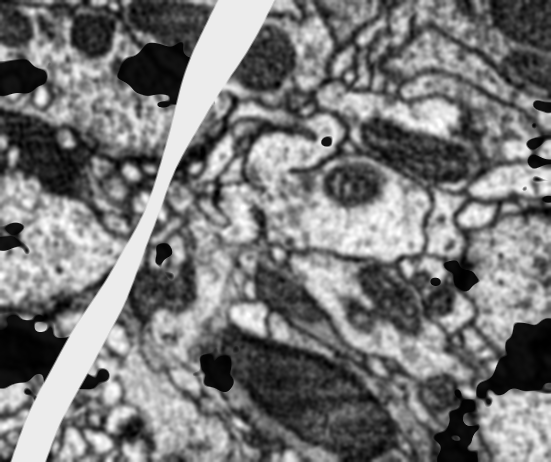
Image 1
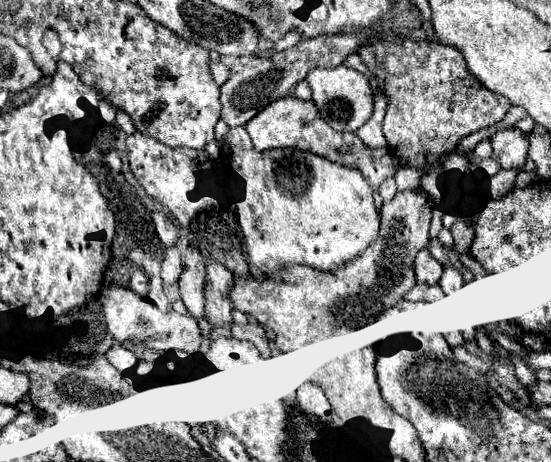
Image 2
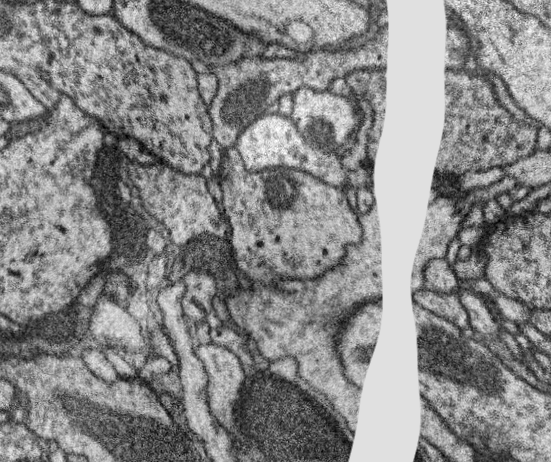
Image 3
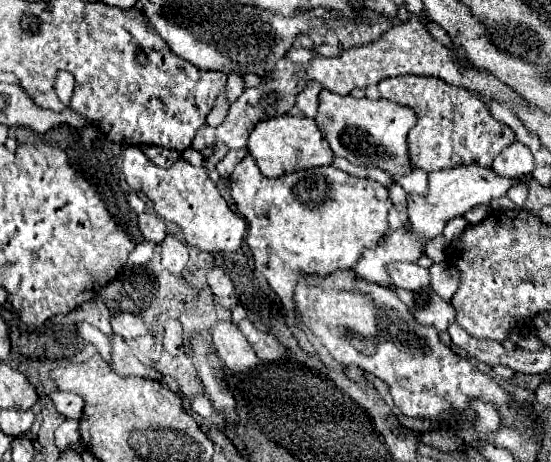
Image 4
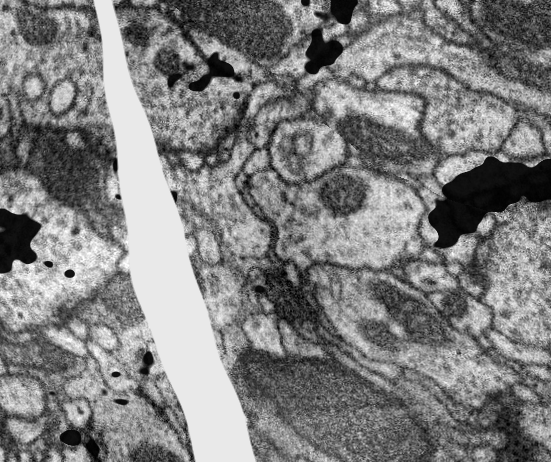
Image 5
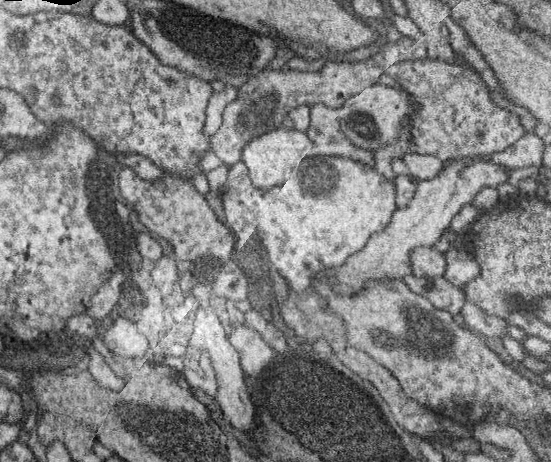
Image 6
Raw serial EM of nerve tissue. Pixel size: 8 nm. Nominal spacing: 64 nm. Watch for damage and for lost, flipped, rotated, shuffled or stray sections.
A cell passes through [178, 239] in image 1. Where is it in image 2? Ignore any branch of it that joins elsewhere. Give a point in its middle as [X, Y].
[171, 267]

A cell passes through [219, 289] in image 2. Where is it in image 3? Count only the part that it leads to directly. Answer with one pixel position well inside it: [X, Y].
[200, 293]

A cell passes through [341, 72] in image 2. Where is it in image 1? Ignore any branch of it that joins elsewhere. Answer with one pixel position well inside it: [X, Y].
[429, 141]

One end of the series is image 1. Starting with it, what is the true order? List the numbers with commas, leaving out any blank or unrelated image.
1, 5, 4, 6, 3, 2

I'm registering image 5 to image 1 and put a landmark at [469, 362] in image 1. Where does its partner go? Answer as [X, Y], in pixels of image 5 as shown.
[495, 367]

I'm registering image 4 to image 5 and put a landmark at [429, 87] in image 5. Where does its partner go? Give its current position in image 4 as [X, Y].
[425, 98]

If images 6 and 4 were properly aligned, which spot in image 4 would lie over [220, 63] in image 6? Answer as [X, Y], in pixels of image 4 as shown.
[230, 50]

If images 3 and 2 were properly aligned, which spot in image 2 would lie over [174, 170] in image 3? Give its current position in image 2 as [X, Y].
[170, 144]

